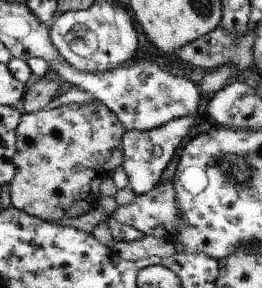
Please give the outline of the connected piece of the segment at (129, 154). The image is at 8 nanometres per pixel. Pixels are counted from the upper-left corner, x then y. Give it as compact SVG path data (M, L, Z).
M187 116L187 118L175 118L169 120L167 124L153 128L149 132L139 132L139 130L127 130L123 136L123 163L122 168L127 173L128 184L134 190L136 195L147 194L149 190L153 190L157 184L161 183L163 170L167 168L167 164L173 158L173 152L183 140L185 136L191 132L191 128L195 126L195 121L202 118L198 116Z

